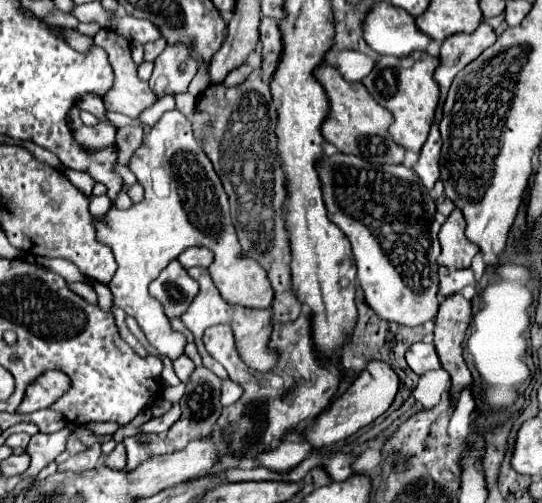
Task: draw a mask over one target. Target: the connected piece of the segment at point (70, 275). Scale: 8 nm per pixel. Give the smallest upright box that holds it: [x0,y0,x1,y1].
[42,259,88,283]

